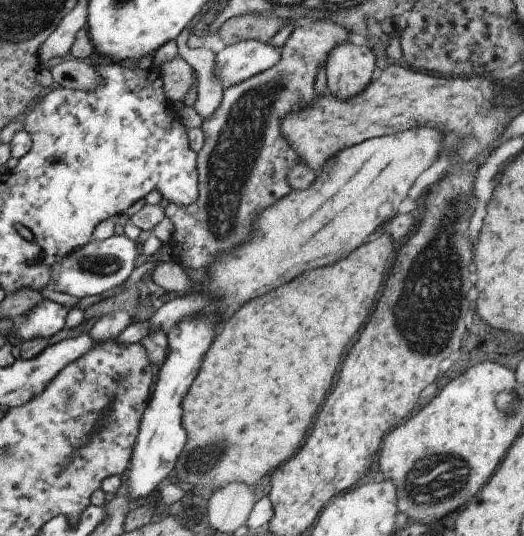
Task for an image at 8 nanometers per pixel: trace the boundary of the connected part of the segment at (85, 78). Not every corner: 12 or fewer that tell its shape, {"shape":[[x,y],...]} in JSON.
{"shape":[[63,57],[50,67],[54,84],[92,92],[104,84],[95,66]]}

